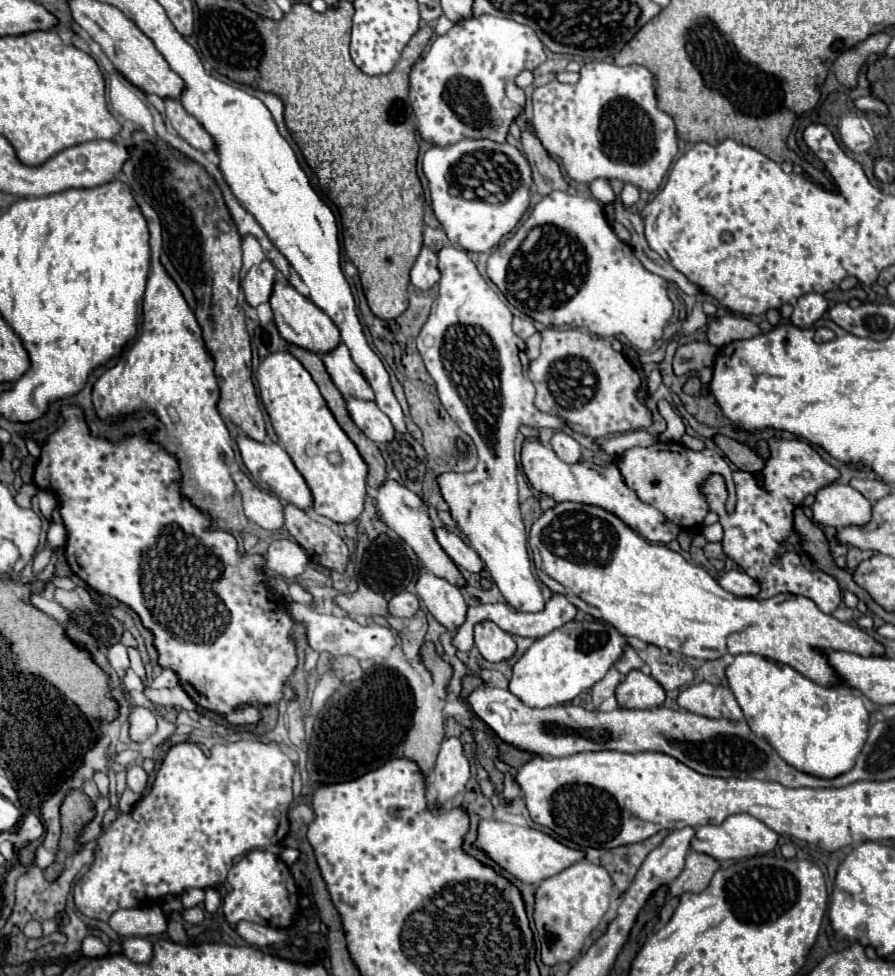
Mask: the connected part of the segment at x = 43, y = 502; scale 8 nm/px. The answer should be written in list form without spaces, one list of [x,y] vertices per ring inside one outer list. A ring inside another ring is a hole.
[[[39,490],[37,498],[39,498],[39,508],[41,508],[41,514],[49,518],[49,516],[51,516],[51,512],[57,508],[57,498],[53,496],[53,492],[43,492],[43,490]]]

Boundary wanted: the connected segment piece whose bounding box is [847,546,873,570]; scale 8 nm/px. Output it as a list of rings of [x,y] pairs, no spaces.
[[[849,548],[849,552],[847,552],[847,566],[853,570],[859,562],[863,562],[863,560],[867,560],[867,558],[871,558],[873,556],[873,552],[871,550],[859,550],[859,548]]]

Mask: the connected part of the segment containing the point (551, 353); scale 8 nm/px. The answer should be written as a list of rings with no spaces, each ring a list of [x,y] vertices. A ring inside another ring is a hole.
[[[541,330],[541,354],[529,364],[529,378],[537,388],[535,406],[541,412],[559,416],[579,434],[589,438],[603,438],[609,434],[623,434],[633,430],[645,430],[653,424],[653,412],[639,400],[637,392],[641,390],[641,378],[623,358],[621,352],[611,348],[611,342],[605,338],[593,338],[581,330]]]

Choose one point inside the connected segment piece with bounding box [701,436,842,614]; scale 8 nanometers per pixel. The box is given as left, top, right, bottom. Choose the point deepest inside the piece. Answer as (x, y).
(760, 536)

